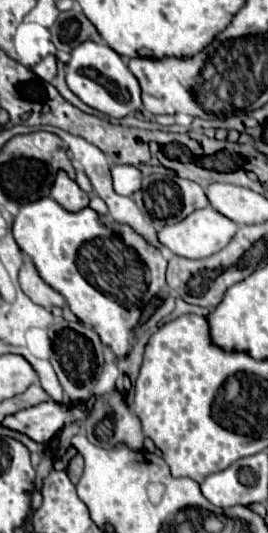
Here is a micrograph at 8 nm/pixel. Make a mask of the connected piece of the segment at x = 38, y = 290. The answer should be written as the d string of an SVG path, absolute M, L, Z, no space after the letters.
M26 260L20 268L20 274L18 274L18 280L20 280L20 288L22 292L38 306L50 310L54 306L64 306L66 300L62 294L58 294L56 290L52 290L42 278L40 274L36 272L34 264L30 260Z

